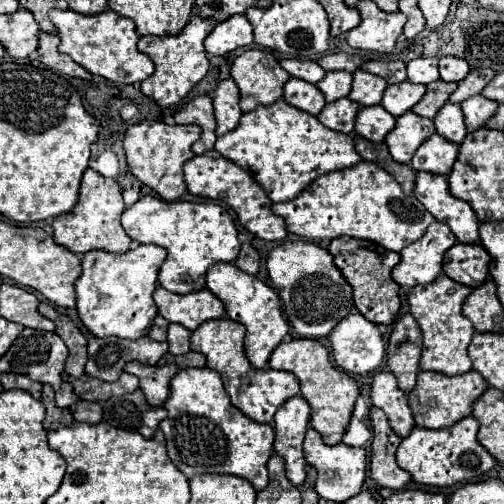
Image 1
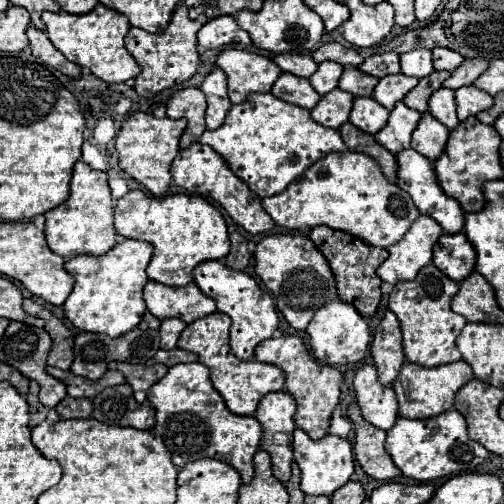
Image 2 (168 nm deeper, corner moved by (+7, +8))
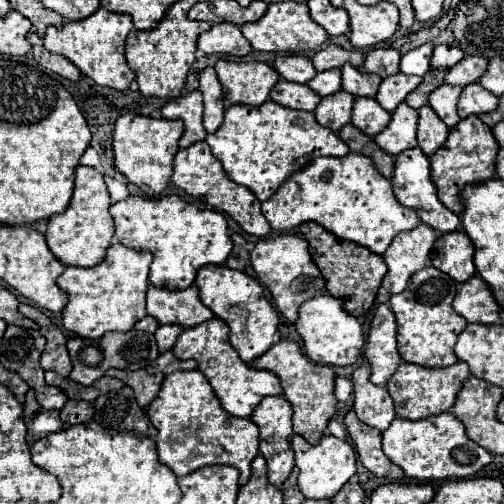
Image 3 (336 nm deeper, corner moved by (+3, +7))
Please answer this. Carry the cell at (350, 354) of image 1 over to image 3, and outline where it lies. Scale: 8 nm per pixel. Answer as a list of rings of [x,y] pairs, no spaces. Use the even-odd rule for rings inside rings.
[[[320,295],[320,297],[312,297],[312,301],[306,301],[298,309],[298,321],[294,325],[298,335],[302,337],[306,357],[312,359],[314,363],[324,363],[332,367],[352,365],[362,355],[362,347],[364,347],[362,325],[354,315],[346,313],[340,303],[342,301],[332,295]]]

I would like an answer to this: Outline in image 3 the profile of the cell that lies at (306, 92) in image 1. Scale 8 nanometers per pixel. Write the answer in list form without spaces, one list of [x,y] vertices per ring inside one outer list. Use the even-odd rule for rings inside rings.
[[[280,79],[274,85],[274,89],[270,91],[270,99],[280,103],[282,107],[302,109],[302,111],[314,111],[316,105],[320,103],[320,97],[308,85],[292,83],[286,79]]]

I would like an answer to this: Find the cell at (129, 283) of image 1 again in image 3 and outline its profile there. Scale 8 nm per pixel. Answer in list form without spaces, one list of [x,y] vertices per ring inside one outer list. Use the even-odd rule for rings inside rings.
[[[114,243],[108,247],[104,261],[96,267],[66,267],[58,277],[58,287],[68,295],[68,303],[62,309],[64,327],[84,339],[100,339],[108,331],[130,331],[136,321],[146,317],[150,263],[150,253],[132,251],[122,243]]]

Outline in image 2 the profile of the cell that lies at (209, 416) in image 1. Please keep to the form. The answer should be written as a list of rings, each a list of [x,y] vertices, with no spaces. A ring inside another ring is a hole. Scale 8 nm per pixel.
[[[204,364],[170,366],[164,378],[148,390],[148,402],[156,408],[154,432],[164,440],[172,454],[172,462],[178,468],[200,458],[216,458],[234,466],[244,484],[252,480],[252,456],[262,440],[262,424],[254,416],[238,416],[226,408],[222,396],[212,386],[210,370]]]

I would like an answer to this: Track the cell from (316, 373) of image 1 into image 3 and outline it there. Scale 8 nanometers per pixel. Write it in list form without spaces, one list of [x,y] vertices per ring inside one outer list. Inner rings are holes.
[[[282,339],[276,345],[272,345],[262,357],[254,359],[250,365],[262,371],[272,371],[280,379],[282,395],[286,397],[286,401],[292,403],[294,409],[292,413],[294,433],[304,437],[310,445],[318,445],[338,403],[334,395],[334,379],[336,379],[334,369],[330,365],[316,365],[314,361],[308,361],[308,357],[300,351],[298,343],[288,339]]]

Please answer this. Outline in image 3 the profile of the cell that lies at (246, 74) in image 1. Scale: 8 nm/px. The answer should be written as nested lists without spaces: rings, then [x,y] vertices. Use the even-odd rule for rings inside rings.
[[[220,59],[216,63],[216,73],[224,91],[224,105],[260,105],[268,101],[272,87],[278,83],[280,75],[274,67],[266,63],[234,63]]]

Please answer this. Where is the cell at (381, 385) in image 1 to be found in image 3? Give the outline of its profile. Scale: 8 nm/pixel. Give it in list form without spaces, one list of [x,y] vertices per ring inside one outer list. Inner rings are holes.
[[[360,365],[352,373],[352,385],[354,385],[354,411],[358,419],[380,431],[388,429],[392,419],[396,417],[394,403],[386,387],[378,387],[370,383],[368,365]]]

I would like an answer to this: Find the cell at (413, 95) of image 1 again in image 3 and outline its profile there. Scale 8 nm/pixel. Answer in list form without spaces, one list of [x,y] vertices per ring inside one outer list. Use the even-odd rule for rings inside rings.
[[[396,73],[396,75],[388,77],[388,79],[382,79],[376,101],[386,111],[392,113],[398,107],[398,103],[402,103],[406,99],[406,95],[420,85],[420,81],[422,81],[422,77],[406,75],[406,73]]]

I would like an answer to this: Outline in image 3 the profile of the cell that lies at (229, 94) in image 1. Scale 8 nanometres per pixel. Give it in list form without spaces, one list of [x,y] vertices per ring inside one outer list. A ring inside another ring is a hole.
[[[206,67],[200,73],[198,89],[204,95],[204,129],[208,133],[214,133],[224,119],[224,93],[214,67]]]

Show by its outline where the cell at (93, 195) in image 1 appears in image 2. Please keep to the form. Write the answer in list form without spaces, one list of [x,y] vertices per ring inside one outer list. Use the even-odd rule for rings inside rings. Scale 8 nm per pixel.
[[[76,162],[74,176],[70,182],[70,198],[56,206],[54,210],[48,210],[46,216],[46,240],[54,254],[60,254],[62,258],[72,258],[78,254],[106,254],[116,244],[116,230],[112,224],[112,196],[108,186],[108,176],[104,172],[98,172],[90,168],[86,162]]]

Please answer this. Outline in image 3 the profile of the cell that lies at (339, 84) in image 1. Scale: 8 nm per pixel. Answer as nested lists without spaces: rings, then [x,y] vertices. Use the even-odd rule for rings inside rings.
[[[330,69],[330,71],[322,71],[318,73],[312,81],[308,81],[308,87],[314,89],[320,97],[332,95],[336,91],[340,91],[340,69]]]

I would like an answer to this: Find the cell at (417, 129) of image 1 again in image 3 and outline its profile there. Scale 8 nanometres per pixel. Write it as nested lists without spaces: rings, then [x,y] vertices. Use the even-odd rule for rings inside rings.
[[[404,101],[392,113],[392,119],[384,131],[380,131],[374,141],[390,155],[398,155],[404,149],[416,147],[416,125],[418,125],[418,111],[406,105]]]

